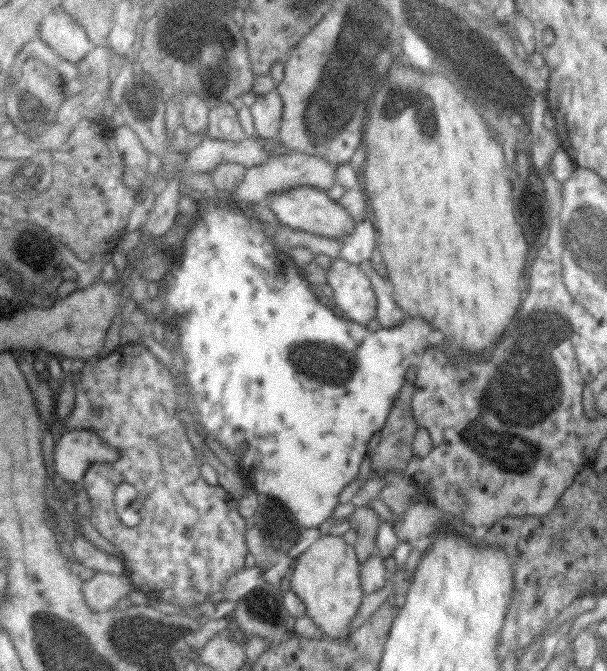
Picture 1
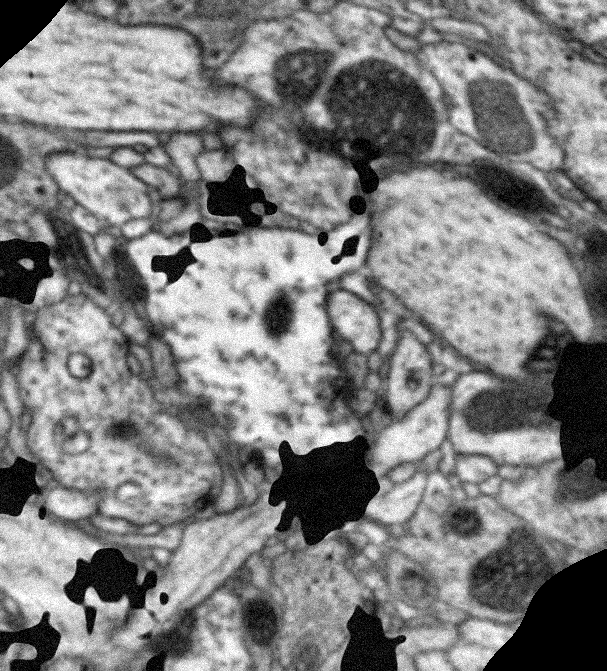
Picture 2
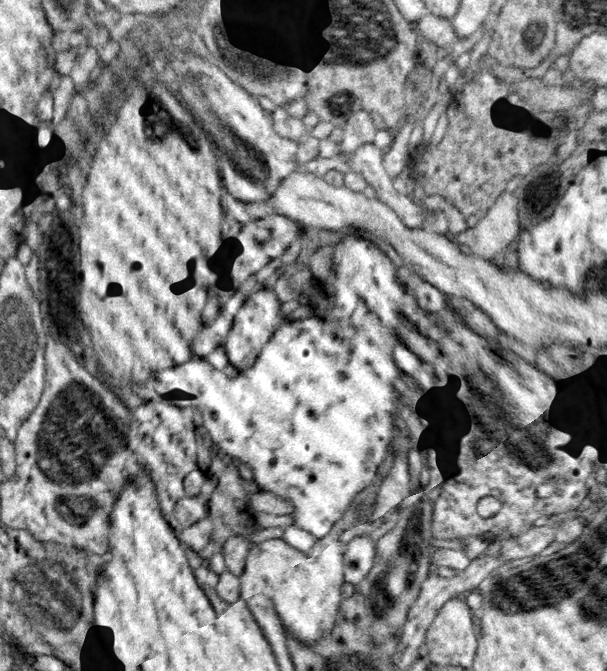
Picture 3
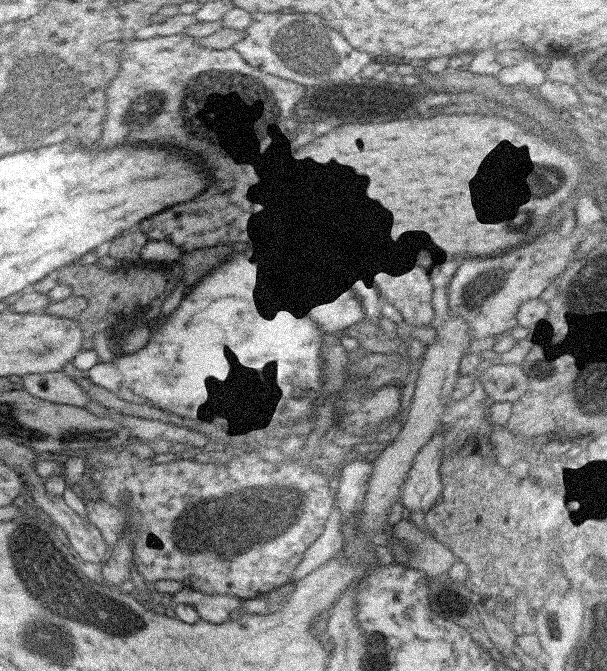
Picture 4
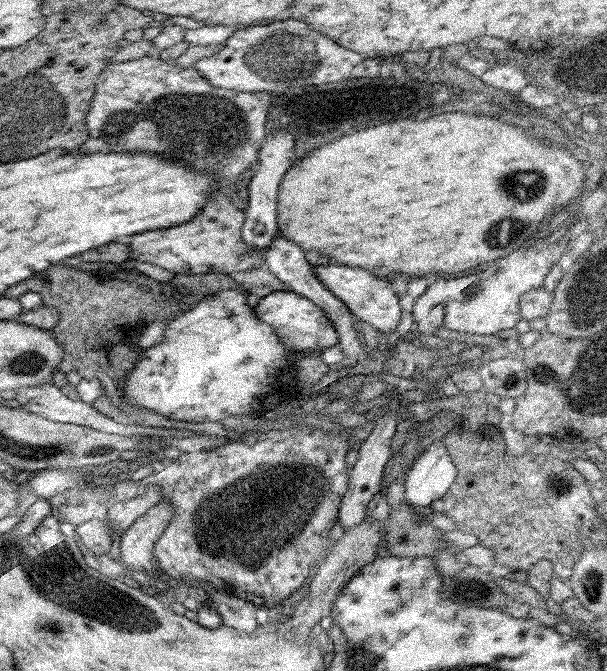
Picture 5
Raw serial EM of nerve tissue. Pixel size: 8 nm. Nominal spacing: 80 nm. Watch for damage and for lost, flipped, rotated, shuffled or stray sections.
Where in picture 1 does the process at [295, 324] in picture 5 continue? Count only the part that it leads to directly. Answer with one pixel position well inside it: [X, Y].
[354, 294]

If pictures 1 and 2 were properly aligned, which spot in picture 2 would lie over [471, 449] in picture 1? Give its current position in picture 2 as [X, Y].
[283, 120]

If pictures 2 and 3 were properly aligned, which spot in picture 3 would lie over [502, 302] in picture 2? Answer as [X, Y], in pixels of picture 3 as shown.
[161, 206]

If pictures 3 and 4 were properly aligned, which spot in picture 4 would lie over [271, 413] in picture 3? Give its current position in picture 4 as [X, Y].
[234, 320]

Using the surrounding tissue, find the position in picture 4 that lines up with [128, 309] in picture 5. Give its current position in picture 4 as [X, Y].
[145, 295]

